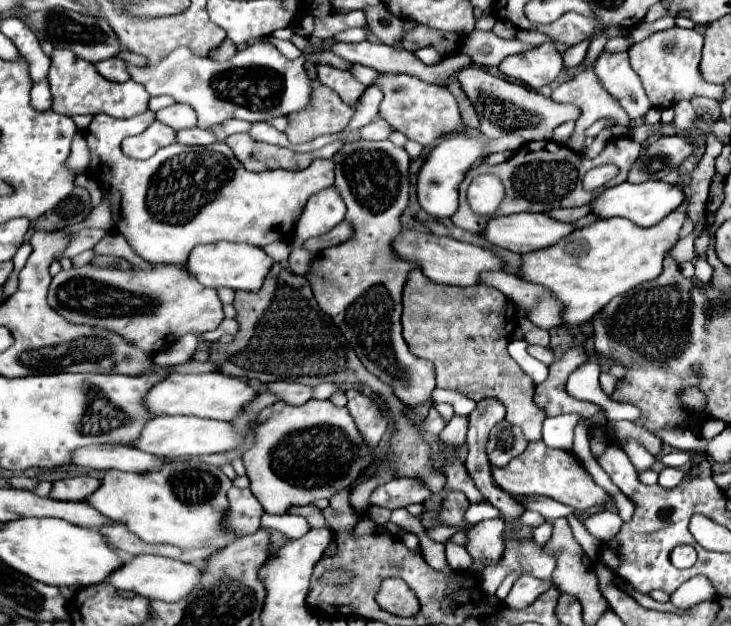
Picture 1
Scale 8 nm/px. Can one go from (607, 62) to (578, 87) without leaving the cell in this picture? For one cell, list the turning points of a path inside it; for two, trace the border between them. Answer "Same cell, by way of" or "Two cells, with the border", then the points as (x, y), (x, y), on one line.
Two cells, with the border (593, 66), (594, 73), (600, 80), (602, 87), (612, 97), (616, 98), (616, 101), (622, 106), (622, 109), (624, 109), (631, 120)

